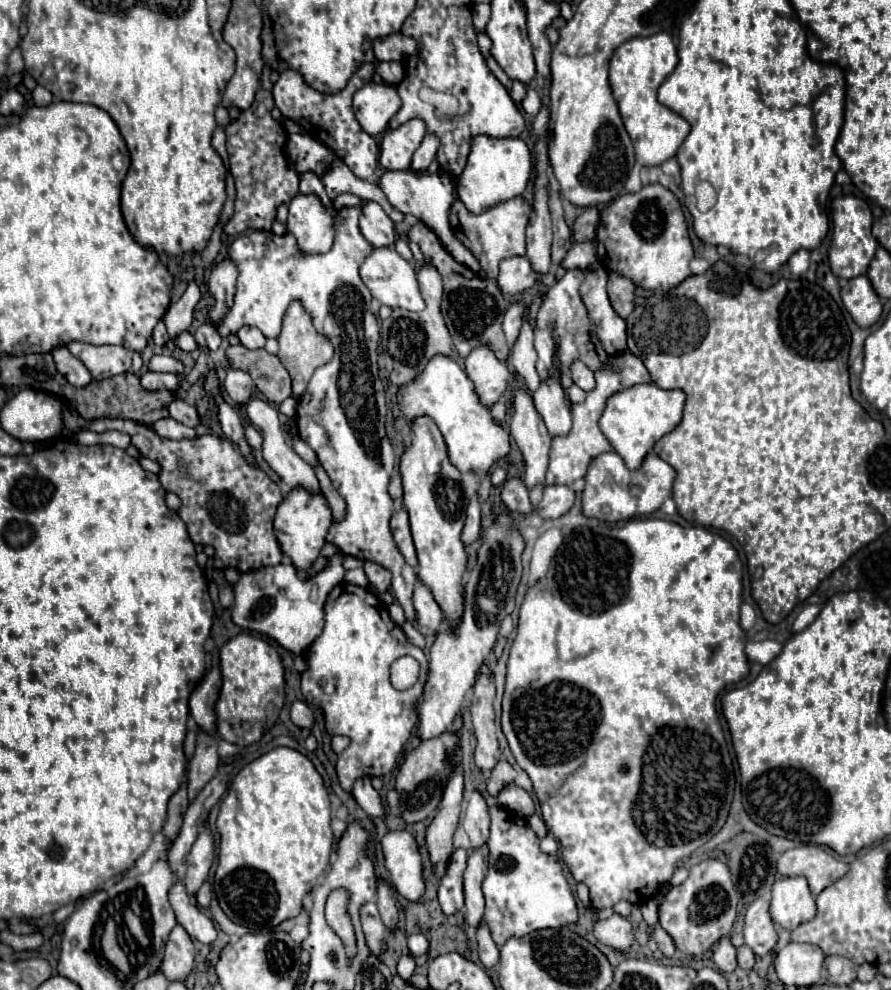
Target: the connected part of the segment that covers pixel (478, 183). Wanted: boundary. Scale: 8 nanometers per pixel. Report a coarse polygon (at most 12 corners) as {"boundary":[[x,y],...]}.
{"boundary":[[474,135],[456,185],[470,213],[522,195],[532,175],[520,137]]}

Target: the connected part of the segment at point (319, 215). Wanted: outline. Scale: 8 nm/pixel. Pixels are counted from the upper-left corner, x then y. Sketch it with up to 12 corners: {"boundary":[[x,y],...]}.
{"boundary":[[314,195],[290,201],[288,233],[304,255],[328,253],[334,209]]}

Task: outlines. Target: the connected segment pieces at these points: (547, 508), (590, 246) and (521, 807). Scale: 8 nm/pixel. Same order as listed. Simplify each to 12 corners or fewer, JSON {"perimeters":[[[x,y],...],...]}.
{"perimeters":[[[568,485],[546,487],[538,513],[558,519],[574,505]],[[596,241],[574,243],[562,261],[566,269],[594,265]],[[510,783],[500,791],[498,805],[530,817],[536,803],[526,789]]]}

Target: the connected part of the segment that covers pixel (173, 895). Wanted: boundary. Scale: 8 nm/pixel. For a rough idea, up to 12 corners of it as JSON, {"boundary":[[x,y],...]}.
{"boundary":[[180,881],[170,889],[178,923],[192,939],[216,941],[212,919],[190,903]]}

